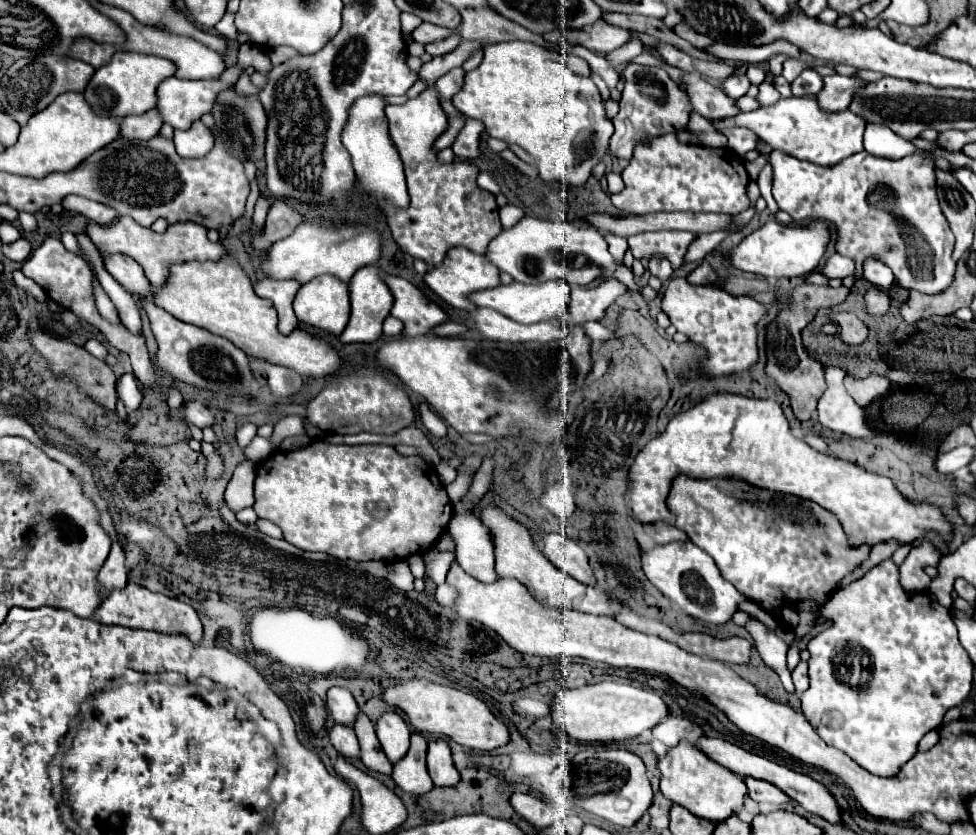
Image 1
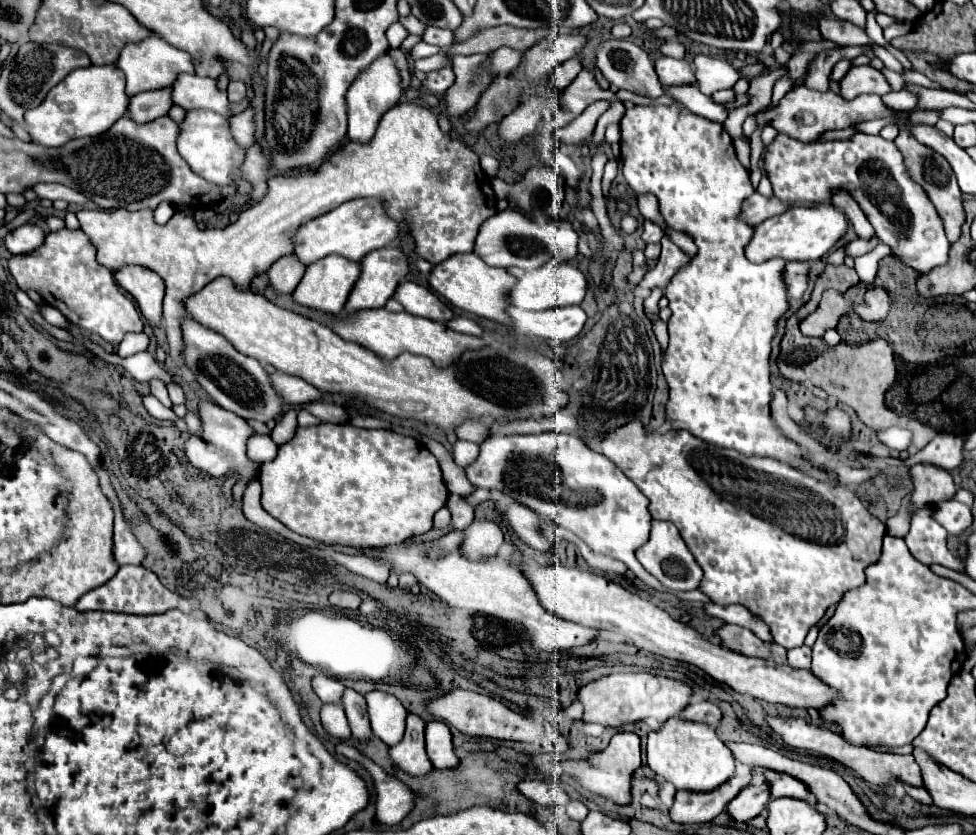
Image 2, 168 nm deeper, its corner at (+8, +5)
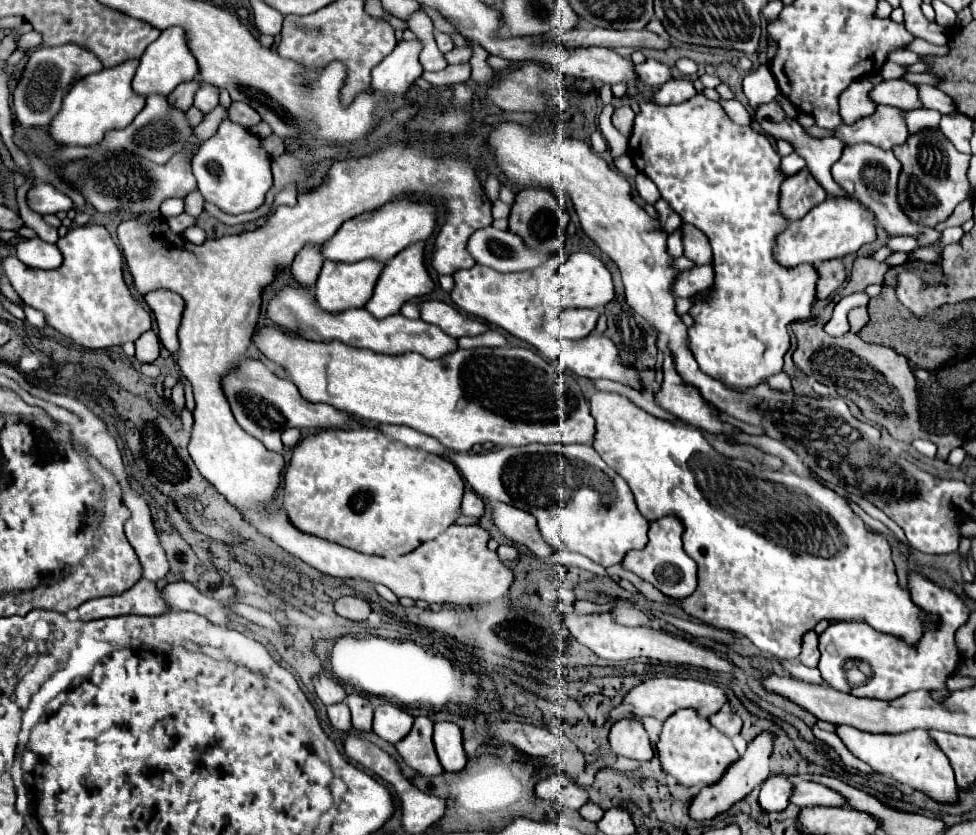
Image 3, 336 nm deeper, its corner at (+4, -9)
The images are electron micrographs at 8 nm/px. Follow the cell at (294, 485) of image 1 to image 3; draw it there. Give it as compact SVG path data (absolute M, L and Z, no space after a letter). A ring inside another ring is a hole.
M358 428L358 430L322 430L314 436L304 438L298 446L292 448L292 458L290 464L286 466L286 474L284 474L284 488L282 488L282 506L286 508L290 520L294 520L296 528L302 528L302 532L310 532L314 536L322 536L326 540L334 540L338 544L344 544L356 552L362 554L376 554L376 556L400 556L404 552L410 552L414 548L418 548L420 544L434 540L438 534L442 534L450 524L456 522L456 518L460 516L460 502L462 502L462 494L464 494L464 480L458 474L456 466L448 460L444 460L442 456L424 452L422 448L410 448L406 444L394 442L386 436L382 436L376 430L368 430L368 428Z

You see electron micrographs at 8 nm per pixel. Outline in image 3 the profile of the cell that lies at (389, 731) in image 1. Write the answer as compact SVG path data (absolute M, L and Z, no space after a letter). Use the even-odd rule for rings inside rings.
M380 704L374 710L374 732L390 744L402 740L412 728L412 716L396 704Z

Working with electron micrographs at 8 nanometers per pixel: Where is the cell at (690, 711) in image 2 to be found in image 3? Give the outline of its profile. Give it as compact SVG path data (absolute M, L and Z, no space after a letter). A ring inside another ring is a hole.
M722 710L722 712L718 712L718 714L714 714L712 718L710 718L710 722L714 724L714 726L718 726L718 730L720 732L724 732L726 736L736 736L740 730L742 730L742 718L738 716L738 714L734 714L732 710Z

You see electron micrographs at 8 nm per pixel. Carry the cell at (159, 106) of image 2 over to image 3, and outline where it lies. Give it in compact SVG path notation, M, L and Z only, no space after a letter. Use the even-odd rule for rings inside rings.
M190 80L190 82L182 82L172 94L170 94L170 102L178 104L178 108L190 108L194 102L194 94L196 90L202 86L200 80Z

